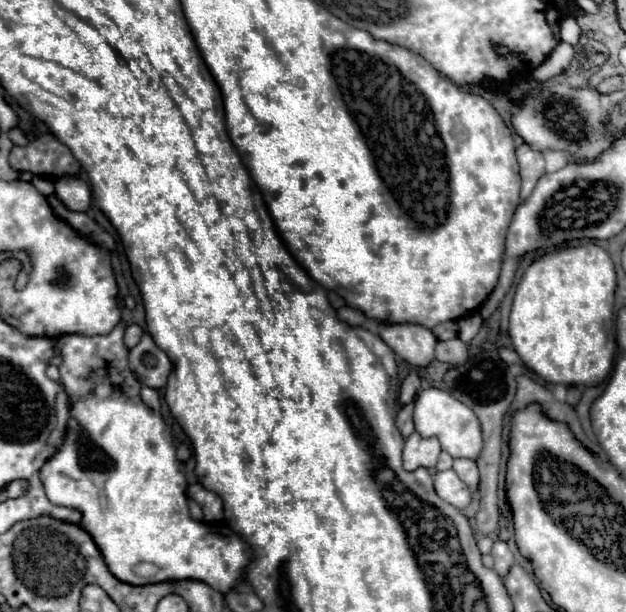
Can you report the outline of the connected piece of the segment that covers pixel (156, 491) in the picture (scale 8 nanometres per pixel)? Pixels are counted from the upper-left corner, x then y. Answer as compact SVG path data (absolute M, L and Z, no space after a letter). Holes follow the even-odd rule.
M118 323L108 335L92 335L92 337L84 337L84 335L60 335L60 337L52 337L52 343L54 343L54 349L60 353L62 357L62 365L58 367L60 369L60 377L62 377L62 385L68 393L68 399L70 399L70 419L68 419L68 429L66 429L66 437L64 437L64 445L58 449L58 453L54 453L46 465L42 467L40 471L40 479L42 479L42 485L46 489L46 495L48 499L54 503L54 505L64 505L64 507L76 507L80 513L82 513L82 527L90 533L90 537L94 539L94 543L98 541L98 549L102 551L104 559L106 559L106 565L110 569L110 573L114 577L118 577L120 581L124 583L130 583L130 585L148 585L148 583L160 583L160 581L180 581L180 579L198 579L198 581L204 581L208 583L210 587L214 587L216 591L220 593L226 593L230 587L234 587L242 575L244 575L244 569L246 565L250 563L250 547L226 525L226 535L222 535L216 527L208 525L208 523L200 523L200 521L194 521L188 513L188 501L186 501L186 477L184 477L184 465L176 459L176 441L170 433L170 429L166 429L166 423L162 421L162 417L158 413L154 413L148 405L142 403L140 399L140 381L132 375L132 371L128 369L128 349L124 345L124 329L126 325L124 323ZM142 561L148 561L148 563L154 563L158 567L158 573L154 577L138 577L132 573L132 567L136 563L142 563Z

